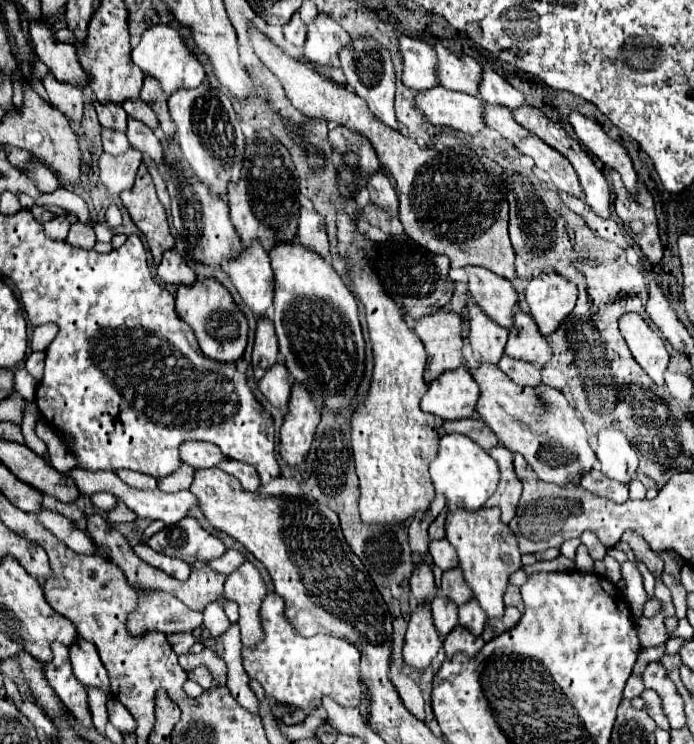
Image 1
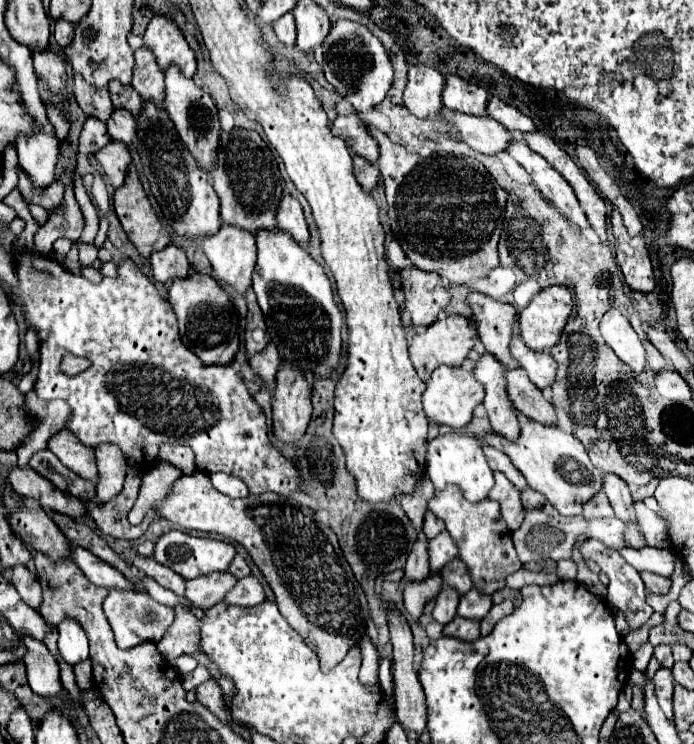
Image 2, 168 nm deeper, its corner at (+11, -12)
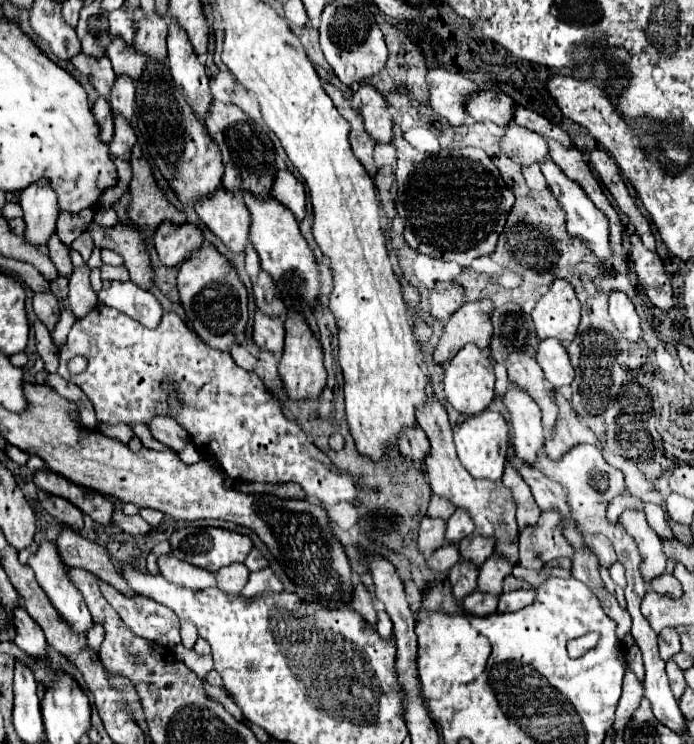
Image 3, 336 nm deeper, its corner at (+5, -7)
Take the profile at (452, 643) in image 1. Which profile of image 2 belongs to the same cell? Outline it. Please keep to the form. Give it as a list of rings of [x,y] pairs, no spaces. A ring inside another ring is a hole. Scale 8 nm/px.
[[[456,616],[452,622],[448,622],[448,626],[444,626],[444,634],[472,642],[480,636],[480,622],[478,620],[464,620],[464,618]]]

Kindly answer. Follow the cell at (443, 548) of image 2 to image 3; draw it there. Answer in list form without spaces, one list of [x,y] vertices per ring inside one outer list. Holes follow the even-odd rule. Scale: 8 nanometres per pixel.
[[[454,511],[454,515],[446,521],[446,543],[458,545],[472,531],[474,531],[474,523],[470,523],[466,513],[464,511]]]

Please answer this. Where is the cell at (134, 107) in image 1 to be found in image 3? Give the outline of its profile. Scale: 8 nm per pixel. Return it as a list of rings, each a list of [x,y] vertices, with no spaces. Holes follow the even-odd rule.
[[[114,39],[106,51],[108,59],[112,61],[116,75],[128,75],[132,81],[138,81],[142,75],[142,69],[146,65],[146,59],[134,51],[134,47],[126,47],[122,39]]]

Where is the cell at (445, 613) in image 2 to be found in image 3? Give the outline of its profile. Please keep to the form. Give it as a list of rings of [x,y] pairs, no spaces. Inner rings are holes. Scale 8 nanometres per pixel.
[[[464,559],[458,561],[454,569],[450,569],[448,581],[456,603],[462,603],[466,595],[476,591],[476,577],[478,577],[478,567],[474,567],[474,563],[466,563]]]

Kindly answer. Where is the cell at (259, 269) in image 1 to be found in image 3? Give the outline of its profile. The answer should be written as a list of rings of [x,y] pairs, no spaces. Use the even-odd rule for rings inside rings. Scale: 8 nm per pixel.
[[[222,187],[204,199],[204,203],[194,205],[200,221],[232,251],[232,253],[244,253],[250,243],[250,211],[242,201],[242,195],[230,195],[222,191]]]

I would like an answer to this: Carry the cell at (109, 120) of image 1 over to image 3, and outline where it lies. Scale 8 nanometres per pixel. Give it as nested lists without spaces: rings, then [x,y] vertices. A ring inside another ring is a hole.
[[[76,55],[72,59],[72,65],[90,79],[90,83],[94,85],[94,89],[98,91],[100,97],[104,97],[106,101],[110,99],[110,87],[114,85],[114,71],[110,67],[110,61],[106,57],[102,59],[88,59],[88,55]]]

